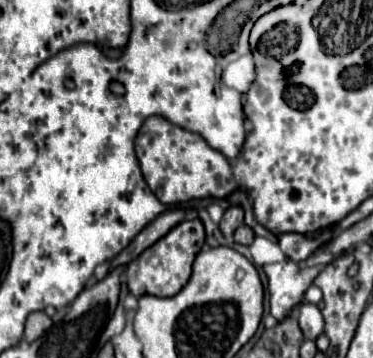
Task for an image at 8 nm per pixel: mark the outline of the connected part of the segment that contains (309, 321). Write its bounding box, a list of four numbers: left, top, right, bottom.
[299,303,325,341]

